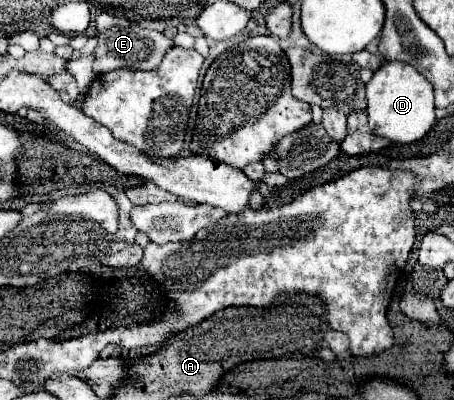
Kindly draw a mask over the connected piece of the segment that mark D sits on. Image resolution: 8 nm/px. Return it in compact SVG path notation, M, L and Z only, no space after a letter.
M384 61L380 69L374 71L372 79L366 85L366 101L372 131L400 145L422 139L436 121L432 85L412 65L402 61Z

